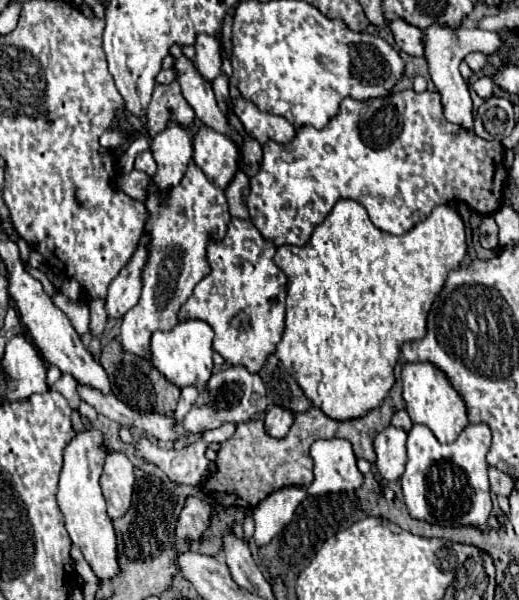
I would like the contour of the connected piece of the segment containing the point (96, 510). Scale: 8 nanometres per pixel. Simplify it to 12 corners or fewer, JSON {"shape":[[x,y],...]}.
{"shape":[[97,428],[65,446],[57,502],[95,574],[113,578],[117,540],[99,478]]}

